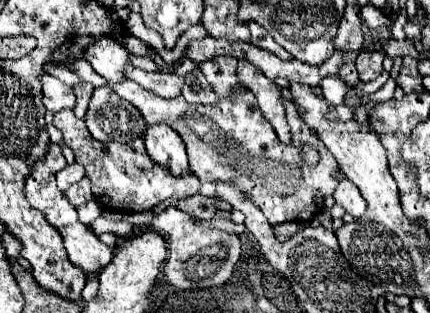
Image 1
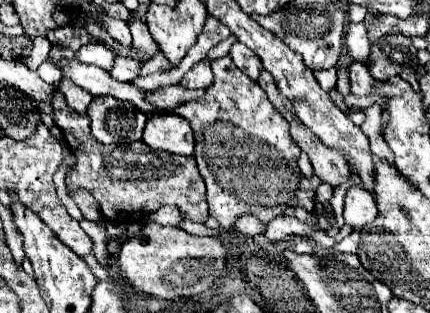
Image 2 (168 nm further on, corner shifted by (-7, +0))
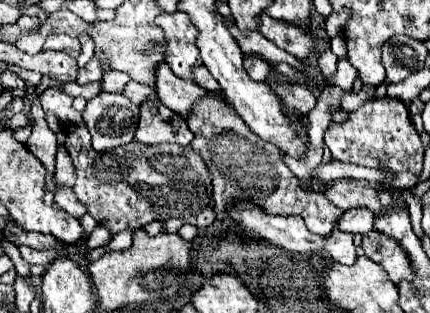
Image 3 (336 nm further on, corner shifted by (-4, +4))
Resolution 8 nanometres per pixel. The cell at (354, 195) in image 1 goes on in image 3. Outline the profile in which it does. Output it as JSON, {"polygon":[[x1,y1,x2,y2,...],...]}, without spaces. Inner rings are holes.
{"polygon":[[351,208,343,212,339,220,339,230,349,234,367,234,373,230,373,212,369,208]]}

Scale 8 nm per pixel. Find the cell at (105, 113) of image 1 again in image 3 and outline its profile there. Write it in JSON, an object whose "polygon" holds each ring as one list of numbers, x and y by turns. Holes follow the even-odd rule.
{"polygon":[[103,92,87,100,83,122,93,136,93,148,105,152,113,146,129,144,135,138,139,122,139,106,123,94]]}

